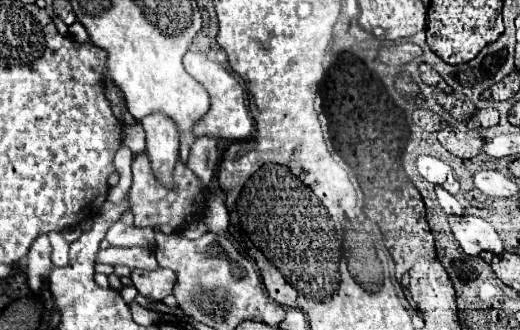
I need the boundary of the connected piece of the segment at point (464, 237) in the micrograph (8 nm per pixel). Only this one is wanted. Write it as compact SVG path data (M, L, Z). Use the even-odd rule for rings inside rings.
M448 215L448 225L466 255L478 255L480 251L498 255L500 251L504 251L498 233L480 217Z

